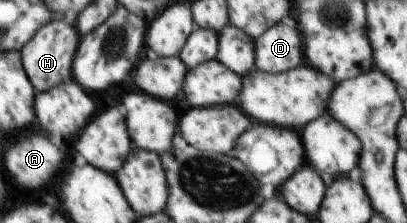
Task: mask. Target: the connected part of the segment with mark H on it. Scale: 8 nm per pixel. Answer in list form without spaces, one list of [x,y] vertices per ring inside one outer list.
[[[59,17],[41,26],[35,36],[22,48],[20,55],[23,68],[36,92],[47,92],[65,80],[73,80],[72,64],[81,37],[71,17]]]

